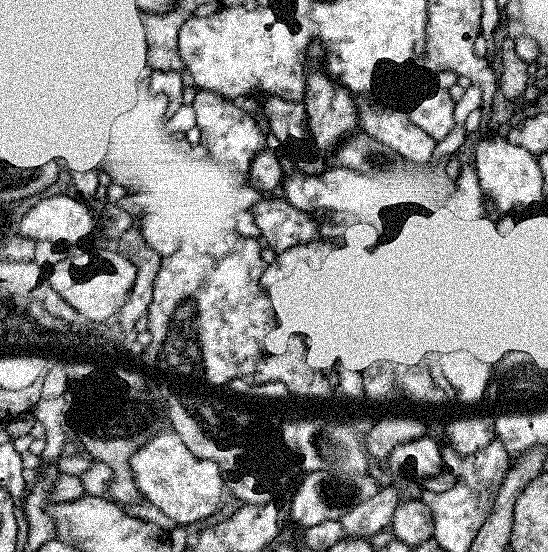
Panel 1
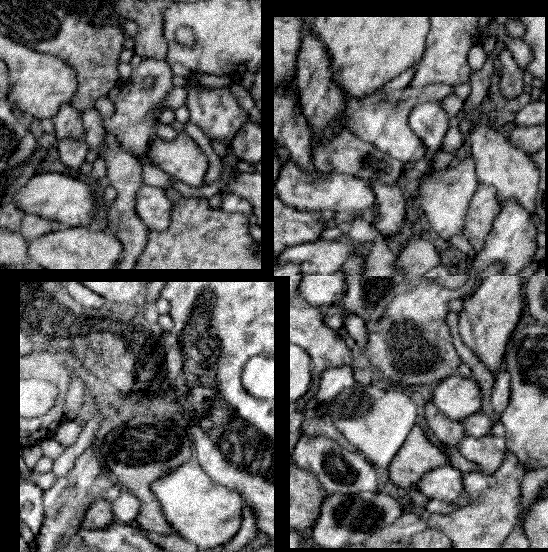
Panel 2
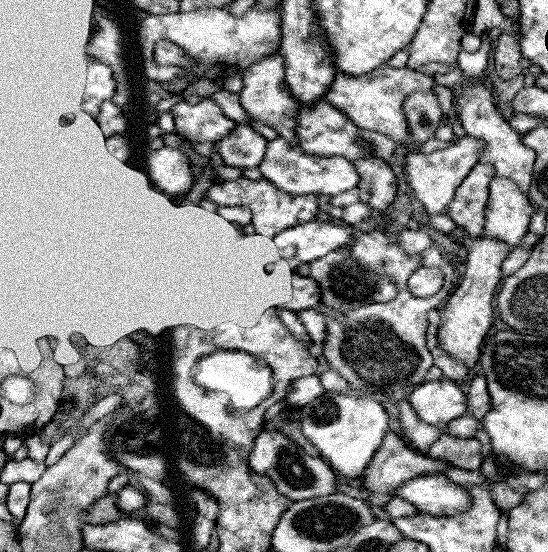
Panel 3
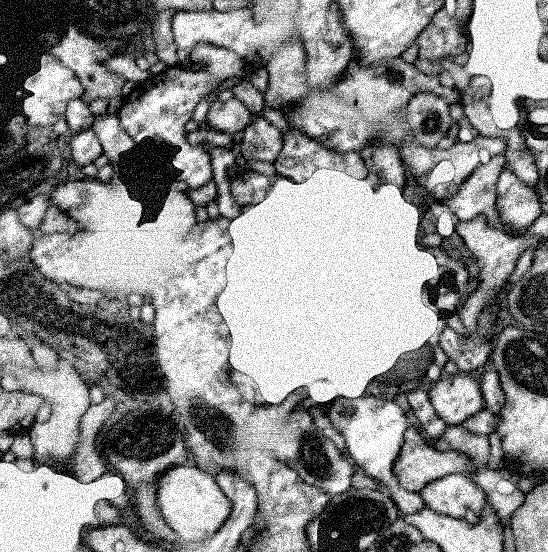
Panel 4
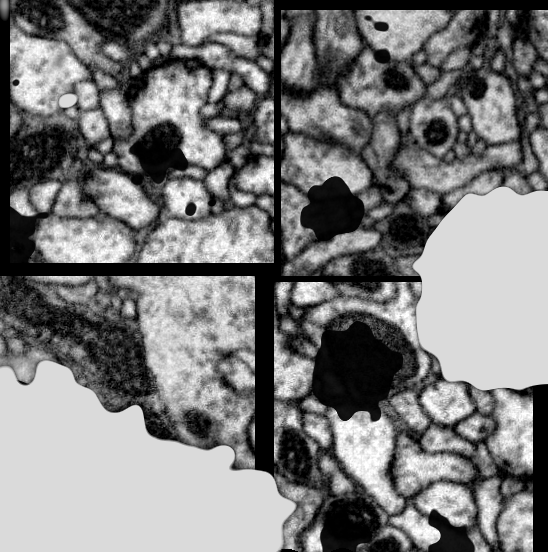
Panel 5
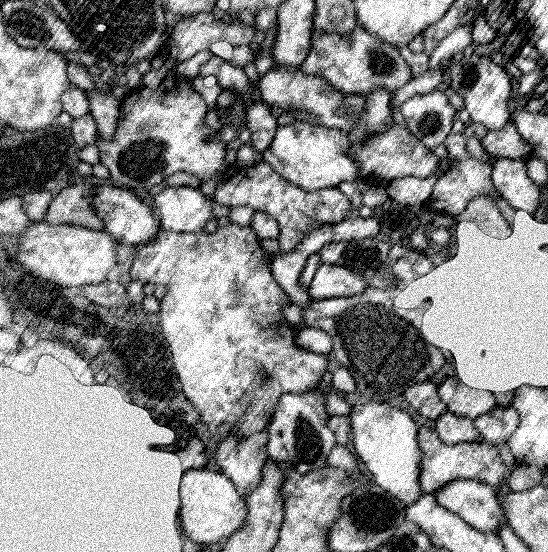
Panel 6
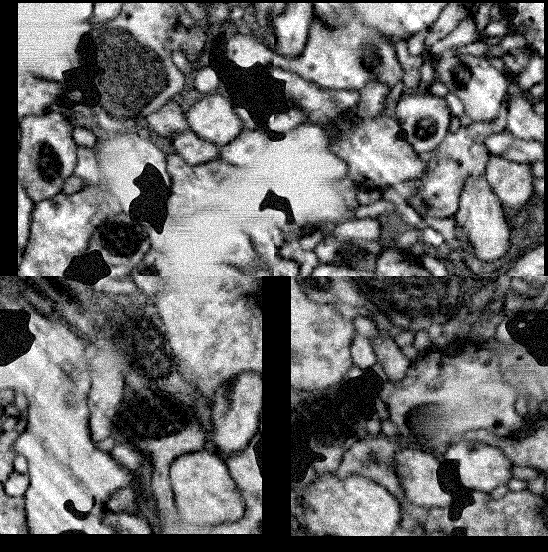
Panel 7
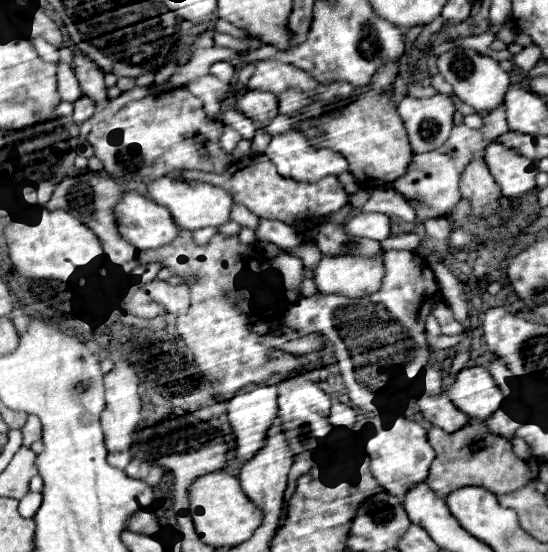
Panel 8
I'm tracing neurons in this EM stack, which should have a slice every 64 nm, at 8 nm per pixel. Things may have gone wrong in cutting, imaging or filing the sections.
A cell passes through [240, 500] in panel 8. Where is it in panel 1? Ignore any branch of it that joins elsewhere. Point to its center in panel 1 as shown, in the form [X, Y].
[190, 490]

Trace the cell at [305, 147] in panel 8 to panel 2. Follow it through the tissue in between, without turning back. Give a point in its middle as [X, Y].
[308, 192]

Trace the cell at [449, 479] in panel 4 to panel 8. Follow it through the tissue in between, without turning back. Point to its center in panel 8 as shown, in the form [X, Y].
[475, 508]

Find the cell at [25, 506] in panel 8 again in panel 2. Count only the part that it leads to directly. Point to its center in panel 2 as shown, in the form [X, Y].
[29, 498]

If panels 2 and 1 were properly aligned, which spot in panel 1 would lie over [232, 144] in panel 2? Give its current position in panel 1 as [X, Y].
[244, 164]

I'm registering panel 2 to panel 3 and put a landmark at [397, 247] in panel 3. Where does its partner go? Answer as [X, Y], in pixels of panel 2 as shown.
[406, 262]

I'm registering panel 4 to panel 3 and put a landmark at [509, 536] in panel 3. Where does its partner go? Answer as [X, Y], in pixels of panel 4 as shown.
[513, 535]

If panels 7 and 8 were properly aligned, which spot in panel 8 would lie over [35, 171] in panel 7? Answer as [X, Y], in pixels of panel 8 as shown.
[292, 445]

